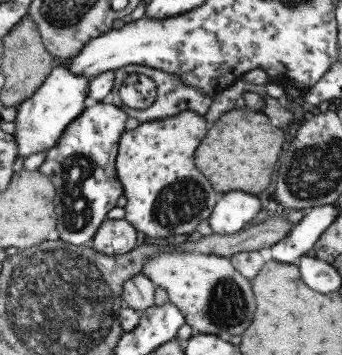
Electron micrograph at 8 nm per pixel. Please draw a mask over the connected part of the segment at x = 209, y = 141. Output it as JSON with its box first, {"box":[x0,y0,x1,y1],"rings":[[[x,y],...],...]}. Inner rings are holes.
{"box":[195,108,283,195],"rings":[[[234,108],[223,114],[207,131],[196,150],[195,163],[217,193],[244,191],[258,195],[271,183],[283,142],[283,129],[271,125],[263,112]]]}

